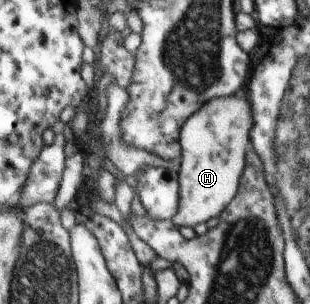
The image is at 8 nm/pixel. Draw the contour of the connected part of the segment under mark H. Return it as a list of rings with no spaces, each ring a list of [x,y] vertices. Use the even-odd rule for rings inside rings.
[[[245,90],[234,95],[208,99],[203,106],[183,124],[179,144],[183,147],[178,172],[179,206],[171,223],[193,227],[208,218],[218,217],[236,194],[241,172],[244,168],[246,144],[252,124],[250,103]]]

